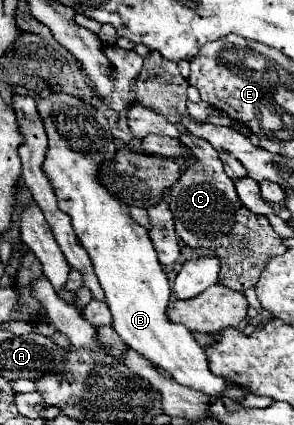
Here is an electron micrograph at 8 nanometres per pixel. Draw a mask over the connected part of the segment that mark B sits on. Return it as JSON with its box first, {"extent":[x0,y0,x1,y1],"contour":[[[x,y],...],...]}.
{"extent":[38,92,246,404],"contour":[[[64,92],[42,98],[38,110],[44,118],[50,142],[44,172],[58,196],[58,208],[72,218],[74,232],[94,262],[96,276],[106,292],[106,304],[114,318],[112,328],[116,334],[148,362],[162,366],[162,370],[178,384],[200,390],[210,400],[230,398],[240,404],[246,398],[246,388],[228,384],[222,376],[214,376],[208,370],[206,354],[192,332],[188,332],[184,324],[170,322],[166,314],[170,304],[170,282],[156,258],[146,228],[130,218],[126,204],[112,198],[112,194],[96,182],[96,166],[100,166],[100,160],[112,158],[118,150],[104,114],[88,102]]]}

